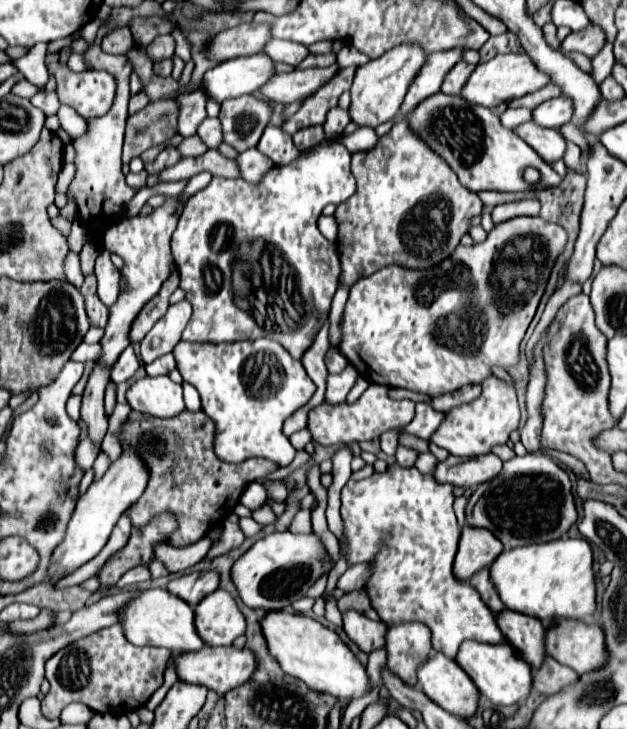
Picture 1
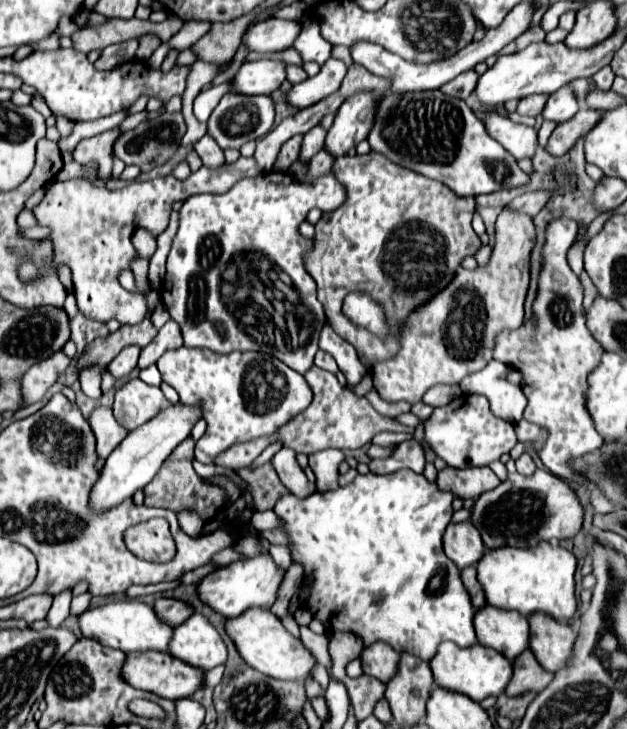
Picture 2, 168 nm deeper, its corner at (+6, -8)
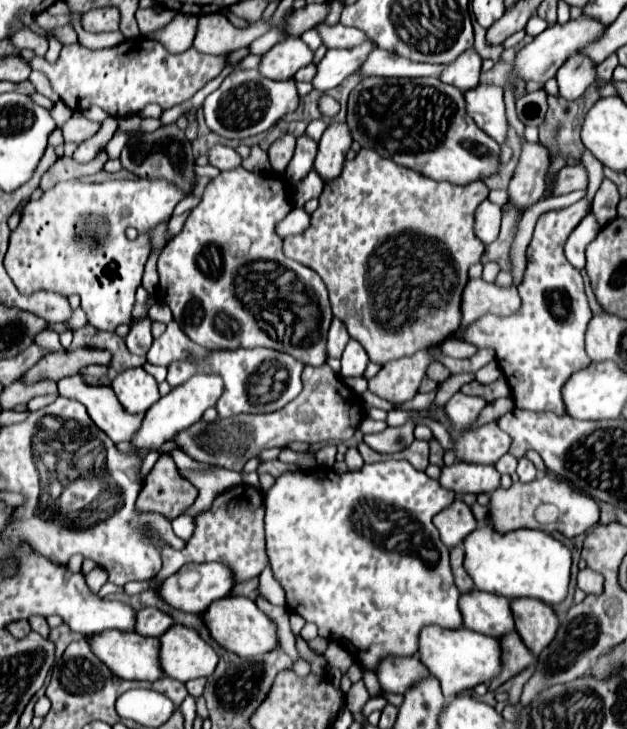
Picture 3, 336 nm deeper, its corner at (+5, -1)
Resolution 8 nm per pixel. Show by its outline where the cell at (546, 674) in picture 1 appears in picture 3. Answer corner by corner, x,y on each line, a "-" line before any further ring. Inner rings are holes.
519,633
513,635
505,635
505,639
501,639
501,649
503,649
503,663
505,663
505,671
493,679
489,683
489,691
495,691
497,687
501,687
505,681
509,681
511,677
515,677
517,673
521,673
523,669
527,669
529,665
535,665
535,657
531,655
531,651
525,647
525,643
521,641

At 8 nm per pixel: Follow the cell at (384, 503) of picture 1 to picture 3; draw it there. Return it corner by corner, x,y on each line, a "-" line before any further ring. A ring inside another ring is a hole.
385,461
363,465
357,471
349,471
343,475
335,475
333,469
317,467
313,471
293,471
275,479
273,487
265,491
265,539
267,539
267,555
273,567
275,579
283,585
287,593
287,605
305,621
313,621
319,627
318,635
322,638
337,641
345,647
353,659
363,663
367,669
375,669
381,657
385,655
417,655
419,653
419,633
427,625
439,625
443,629
461,629
463,617
459,611
461,591
457,589
449,563
449,549
441,543
439,531
433,525
433,517
447,509
455,501
455,491
441,487
437,479
427,477
427,473
417,471
409,461

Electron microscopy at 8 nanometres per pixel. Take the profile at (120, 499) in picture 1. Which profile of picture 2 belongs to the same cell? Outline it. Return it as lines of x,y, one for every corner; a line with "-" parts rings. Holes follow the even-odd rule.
182,402
172,404
168,410
160,412
156,418
148,420
144,426
132,430
108,456
100,480
96,482
92,494
90,494
90,506
96,512
110,510
118,506
122,500
130,498
136,490
144,488
160,470
162,462
172,454
172,450
190,436
190,430
194,424
202,418
200,406
184,406

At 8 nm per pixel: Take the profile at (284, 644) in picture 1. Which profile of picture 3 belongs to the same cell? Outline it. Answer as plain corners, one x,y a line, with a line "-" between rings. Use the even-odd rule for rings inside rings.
235,595
235,597
219,599
217,603
213,603
213,607
209,607
207,613
203,613
203,619
205,619
213,639
219,645
223,645
227,651
237,653
243,659
257,657
257,655
275,651
279,647
277,625
249,597

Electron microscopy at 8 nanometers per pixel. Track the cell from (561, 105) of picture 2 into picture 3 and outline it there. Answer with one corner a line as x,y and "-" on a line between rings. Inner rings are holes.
573,55
561,65
555,79
559,83
559,95
567,101
575,101
597,79
595,65
583,55

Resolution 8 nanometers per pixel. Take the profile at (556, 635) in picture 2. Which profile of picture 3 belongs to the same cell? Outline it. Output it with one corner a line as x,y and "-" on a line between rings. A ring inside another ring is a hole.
539,599
513,601
513,615
517,619
517,633
533,655
539,655
555,639
559,619
555,611

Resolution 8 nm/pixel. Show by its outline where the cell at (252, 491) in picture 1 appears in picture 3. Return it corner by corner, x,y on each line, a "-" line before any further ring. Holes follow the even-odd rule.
189,563
183,569
179,569
175,575
165,579
165,583
159,589
159,595
169,605
173,605
175,609
181,609
181,611
187,611
187,613
203,613
203,611
207,611
207,607
213,601
219,601
219,599
231,595
235,585
237,585
235,573
223,563
201,563
201,565

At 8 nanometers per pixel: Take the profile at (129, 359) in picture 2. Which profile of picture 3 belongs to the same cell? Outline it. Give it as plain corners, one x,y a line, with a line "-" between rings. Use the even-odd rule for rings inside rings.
143,319
143,321
139,321
137,325
133,325
131,331
129,331
127,337
125,337
125,343
127,343
127,349
129,349
133,355
145,357
147,349
149,349
151,343
153,343
153,337
151,337
151,319

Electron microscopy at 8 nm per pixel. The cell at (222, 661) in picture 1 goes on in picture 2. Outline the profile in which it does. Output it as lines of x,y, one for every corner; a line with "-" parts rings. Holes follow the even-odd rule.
148,650
148,654
126,654
124,670
120,672
120,676
132,688
152,692
152,694
156,694
160,698
180,700
180,698
188,698
194,690
200,688
200,682
202,682
204,672
200,672
200,670
184,664
178,658
172,658
170,654
160,654
156,650

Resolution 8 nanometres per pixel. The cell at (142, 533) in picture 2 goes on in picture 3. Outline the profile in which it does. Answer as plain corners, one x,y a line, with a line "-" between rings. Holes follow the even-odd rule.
237,485
221,493
207,513
195,517
195,533
187,541
187,547
183,551
173,549
162,542
157,533
148,531
148,536
162,555
162,567
157,577
165,579
177,573
187,563
207,563
207,561
219,561
231,567
239,583
259,575
267,565
265,537
263,537
263,511
265,511
263,493
249,485

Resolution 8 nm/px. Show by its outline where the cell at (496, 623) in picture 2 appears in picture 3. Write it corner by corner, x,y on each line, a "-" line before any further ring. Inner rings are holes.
471,591
461,597
461,613
467,629
493,639
501,639
503,635
515,631
511,601
505,597

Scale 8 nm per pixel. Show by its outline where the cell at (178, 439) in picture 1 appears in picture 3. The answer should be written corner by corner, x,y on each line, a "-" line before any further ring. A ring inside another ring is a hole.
161,453
155,467
147,475
137,499
141,511
157,511
175,519
197,497
197,489
179,471
169,453

